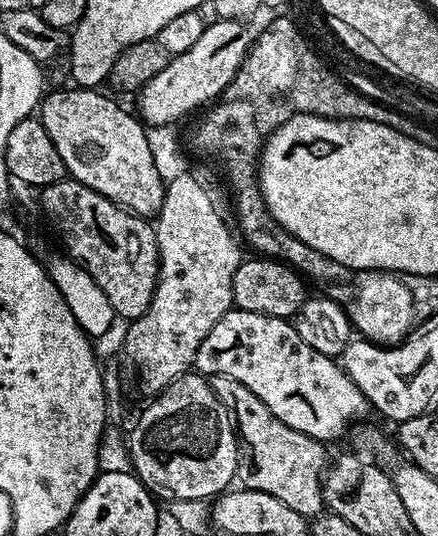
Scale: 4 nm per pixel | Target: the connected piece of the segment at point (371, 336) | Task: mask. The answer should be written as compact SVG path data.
M361 268L353 271L346 278L336 278L331 282L322 285L323 291L333 300L342 306L342 310L348 315L353 329L363 339L369 340L372 344L381 346L399 346L413 335L408 328L410 322L410 296L402 288L402 274L383 272L380 268Z

